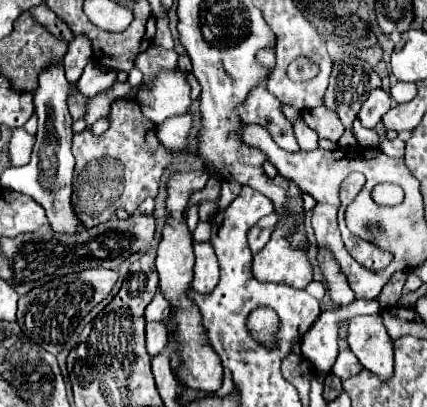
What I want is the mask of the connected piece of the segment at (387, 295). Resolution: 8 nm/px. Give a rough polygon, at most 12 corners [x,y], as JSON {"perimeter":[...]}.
{"perimeter":[[395,272],[377,301],[382,310],[394,307],[407,273]]}

